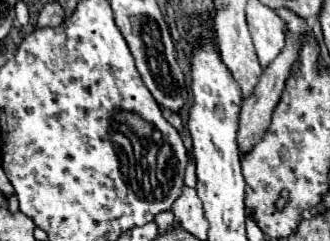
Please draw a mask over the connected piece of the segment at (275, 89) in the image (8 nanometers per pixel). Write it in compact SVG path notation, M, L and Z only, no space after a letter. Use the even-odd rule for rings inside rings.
M287 33L287 43L285 43L285 49L279 53L279 57L263 71L255 91L251 97L247 97L241 105L241 113L239 113L239 133L237 133L237 141L239 141L239 151L241 151L241 157L245 157L261 139L263 139L263 133L269 129L271 125L271 115L273 115L273 109L275 105L279 103L281 99L281 93L285 89L285 79L289 77L289 71L291 71L291 65L295 63L299 55L299 43L297 43L297 37L295 35L289 35Z

